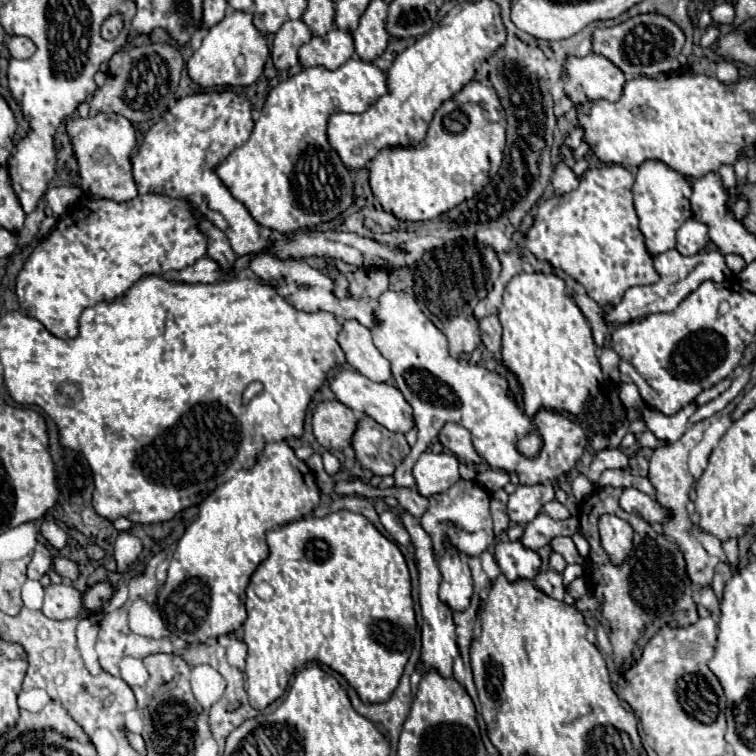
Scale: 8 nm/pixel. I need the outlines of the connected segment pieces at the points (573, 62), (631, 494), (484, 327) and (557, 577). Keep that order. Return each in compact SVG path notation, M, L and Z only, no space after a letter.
M590 53L588 57L568 57L566 95L574 103L586 101L618 101L626 83L624 73L606 57Z
M624 489L620 495L620 507L626 513L634 513L646 519L648 523L666 523L670 517L670 511L666 511L662 505L656 503L656 499L638 489Z
M488 315L478 319L478 329L482 335L482 343L486 345L488 351L492 351L494 355L500 355L502 349L502 327L498 321L498 315Z
M542 571L534 577L534 585L544 591L548 597L562 601L564 599L564 583L562 583L562 575L556 571Z

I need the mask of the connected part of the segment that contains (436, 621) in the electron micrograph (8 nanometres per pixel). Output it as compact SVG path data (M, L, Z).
M402 513L402 523L408 529L412 543L416 547L416 561L418 561L418 573L420 573L420 607L422 607L422 663L426 665L424 669L436 669L444 677L452 675L452 665L460 657L458 647L456 647L456 633L454 633L454 621L452 621L452 611L438 599L438 585L440 585L440 569L434 559L432 551L432 541L430 535L414 523L414 517L410 513Z

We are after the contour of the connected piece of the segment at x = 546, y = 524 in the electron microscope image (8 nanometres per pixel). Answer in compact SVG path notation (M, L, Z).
M540 513L540 515L536 515L534 521L530 521L526 525L520 541L522 541L524 547L528 547L532 551L538 551L540 547L548 545L554 537L558 537L558 535L568 535L570 537L578 529L580 529L580 525L578 525L578 519L574 519L574 517L568 517L564 521L554 521L546 513Z

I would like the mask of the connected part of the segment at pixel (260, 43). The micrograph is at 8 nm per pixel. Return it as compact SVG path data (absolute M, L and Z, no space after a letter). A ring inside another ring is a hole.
M234 11L226 15L218 25L210 27L202 45L188 59L188 75L190 79L206 89L206 87L248 87L252 85L264 69L264 63L270 55L266 37L254 27L252 15L244 11Z

